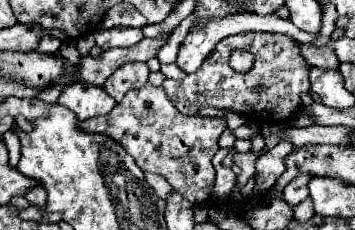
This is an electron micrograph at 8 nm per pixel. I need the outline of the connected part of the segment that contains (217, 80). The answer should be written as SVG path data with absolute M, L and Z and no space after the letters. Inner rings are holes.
M250 31L222 39L196 73L186 75L186 79L182 81L166 79L162 87L174 107L184 115L196 115L200 107L210 105L216 109L232 109L240 115L246 115L246 119L254 123L278 123L288 121L290 113L294 113L302 105L300 97L310 89L308 73L310 63L306 63L306 59L298 55L294 39L280 33ZM234 49L246 49L256 57L252 71L236 73L228 65L230 53Z

